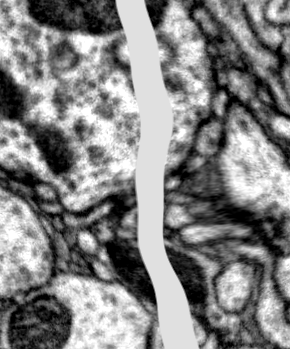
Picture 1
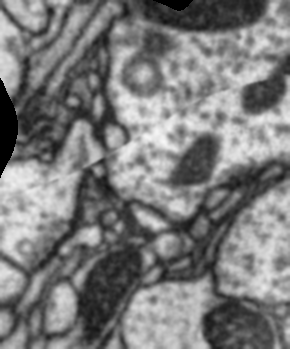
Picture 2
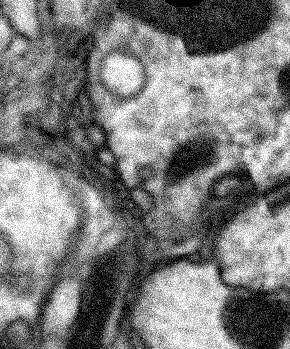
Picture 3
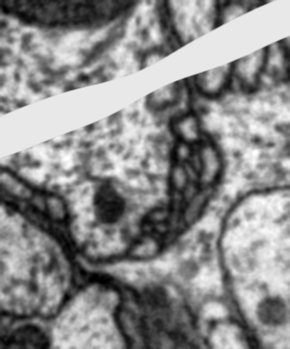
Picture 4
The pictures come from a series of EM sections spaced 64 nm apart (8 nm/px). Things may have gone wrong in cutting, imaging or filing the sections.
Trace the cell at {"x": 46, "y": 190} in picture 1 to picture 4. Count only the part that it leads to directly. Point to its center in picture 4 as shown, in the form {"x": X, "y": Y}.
{"x": 56, "y": 207}

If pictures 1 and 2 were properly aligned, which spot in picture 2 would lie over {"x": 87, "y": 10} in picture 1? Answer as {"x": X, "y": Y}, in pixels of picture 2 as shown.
{"x": 198, "y": 5}

